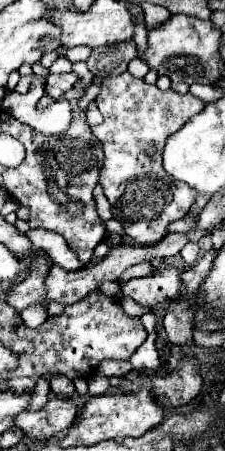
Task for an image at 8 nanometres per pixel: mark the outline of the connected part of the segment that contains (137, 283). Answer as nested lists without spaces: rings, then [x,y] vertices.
[[[167,265],[147,277],[129,279],[121,287],[121,291],[125,297],[131,297],[139,305],[153,307],[153,305],[157,305],[157,301],[167,301],[167,299],[175,299],[179,295],[185,295],[181,275],[183,275],[181,267]]]

